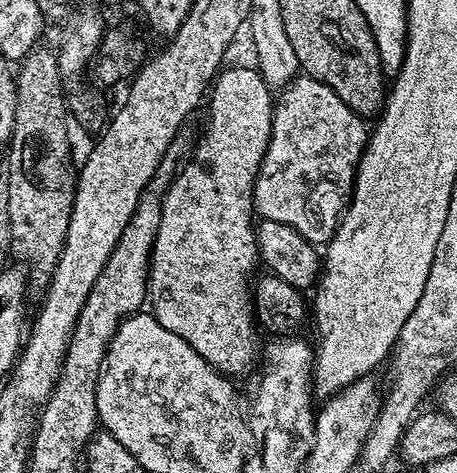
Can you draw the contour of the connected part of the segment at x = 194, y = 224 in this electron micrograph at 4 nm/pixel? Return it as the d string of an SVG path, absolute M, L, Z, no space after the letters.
M254 66L229 67L220 70L209 88L208 131L200 143L198 140L194 144L189 158L161 199L163 212L155 244L151 246L149 264L149 311L157 322L169 329L169 333L177 333L177 337L191 343L207 363L236 377L245 374L254 363L256 366L260 350L259 339L255 336L253 295L249 283L247 287L247 278L256 274L255 263L257 267L260 262L259 244L255 241L257 227L254 222L251 224L253 192L259 166L269 145L275 108L273 91Z

